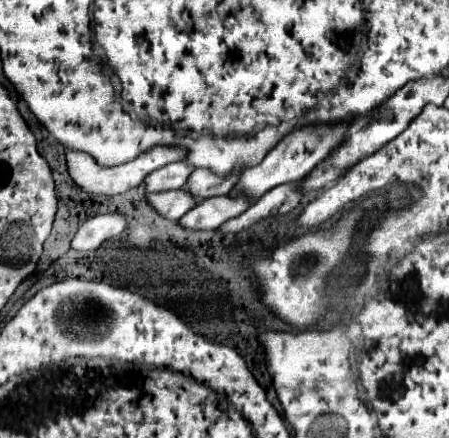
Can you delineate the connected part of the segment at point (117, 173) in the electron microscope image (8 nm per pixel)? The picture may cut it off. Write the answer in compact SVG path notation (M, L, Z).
M152 147L150 151L138 155L138 159L132 159L130 163L122 163L118 167L98 167L98 163L94 163L94 159L90 159L90 155L78 153L78 151L68 151L66 159L68 159L68 173L70 173L70 177L84 191L116 195L116 193L124 193L124 191L140 185L144 181L144 177L150 175L150 171L156 171L158 167L164 167L164 165L174 163L174 161L182 161L182 155L186 155L184 147Z

